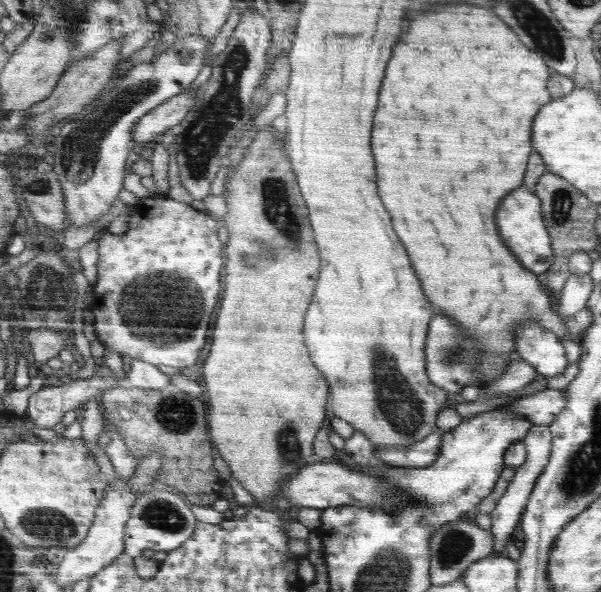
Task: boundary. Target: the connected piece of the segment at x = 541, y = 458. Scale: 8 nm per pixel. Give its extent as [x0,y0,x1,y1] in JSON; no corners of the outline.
[491,425,553,555]

